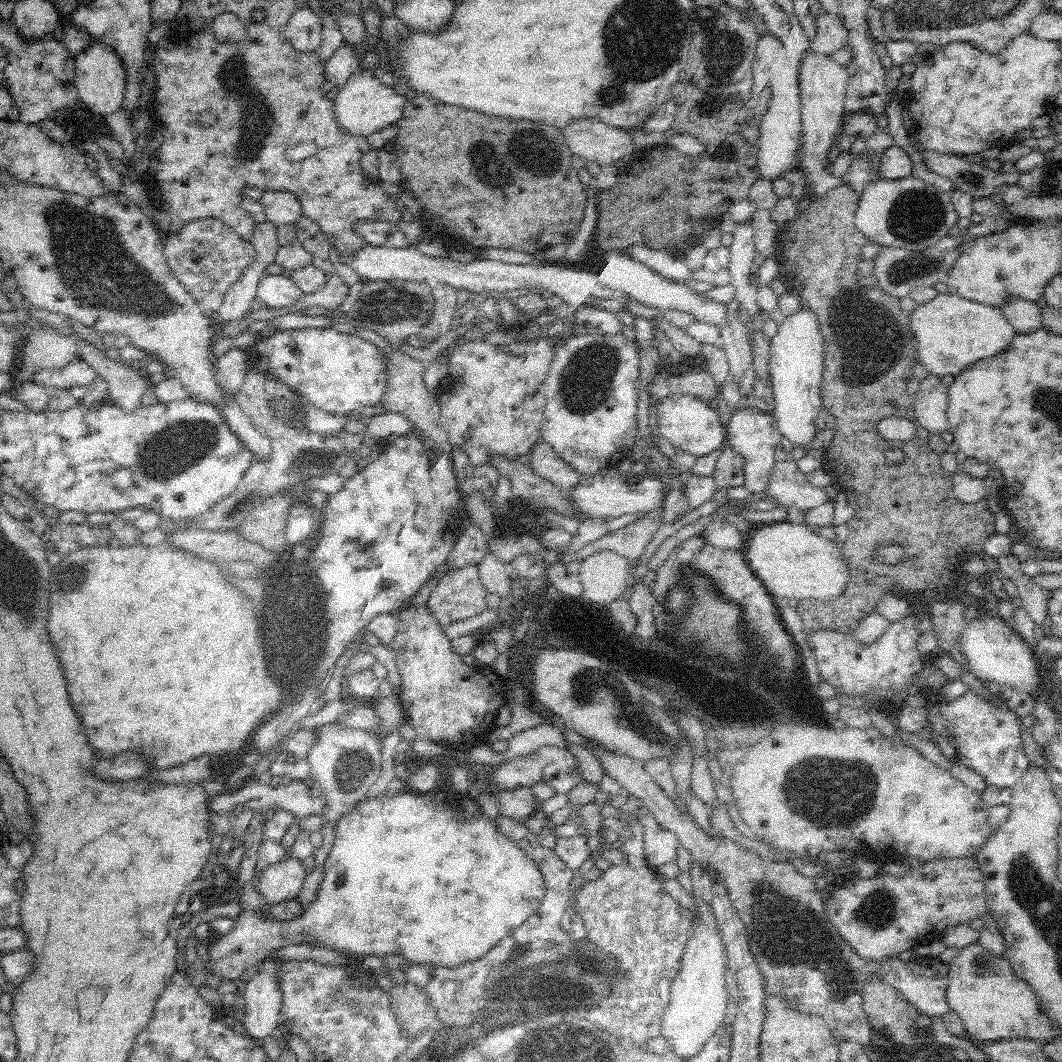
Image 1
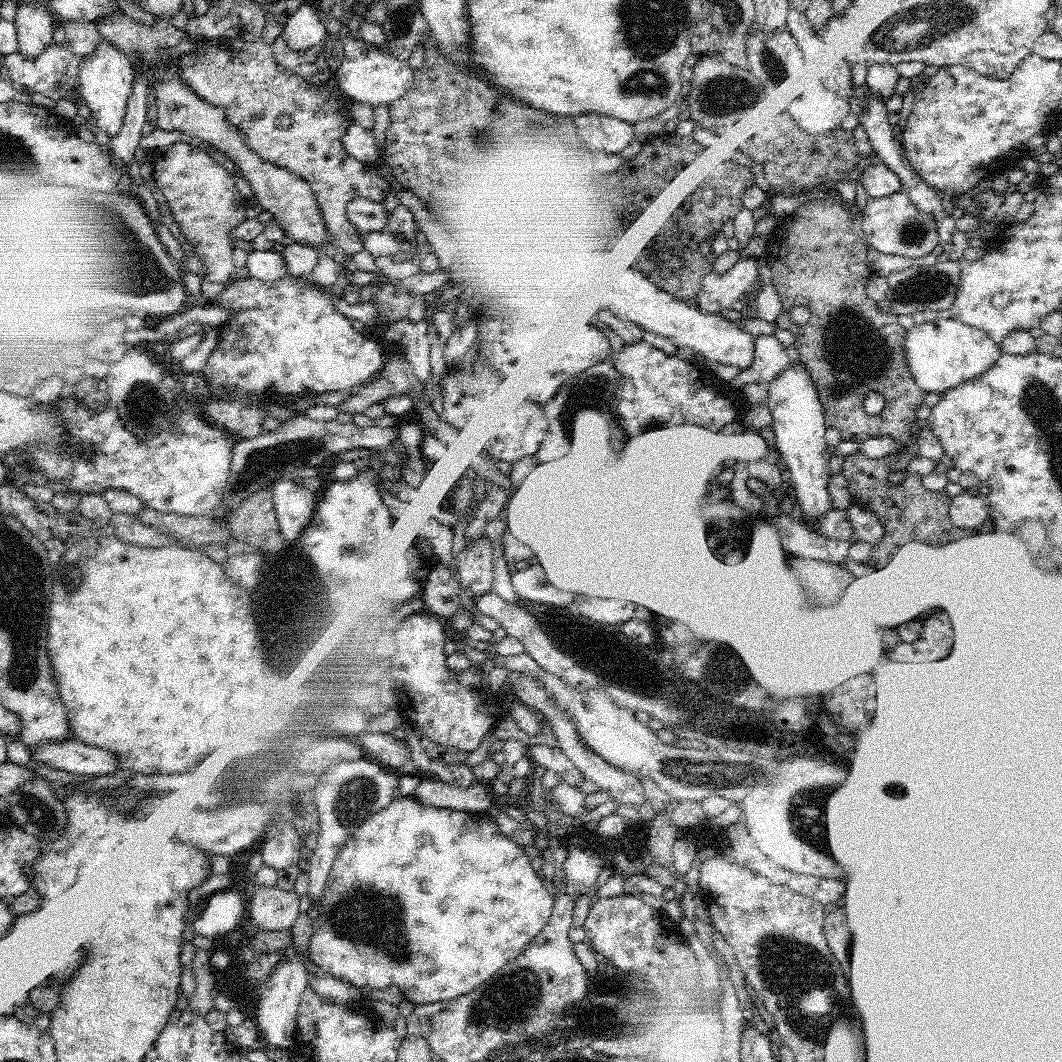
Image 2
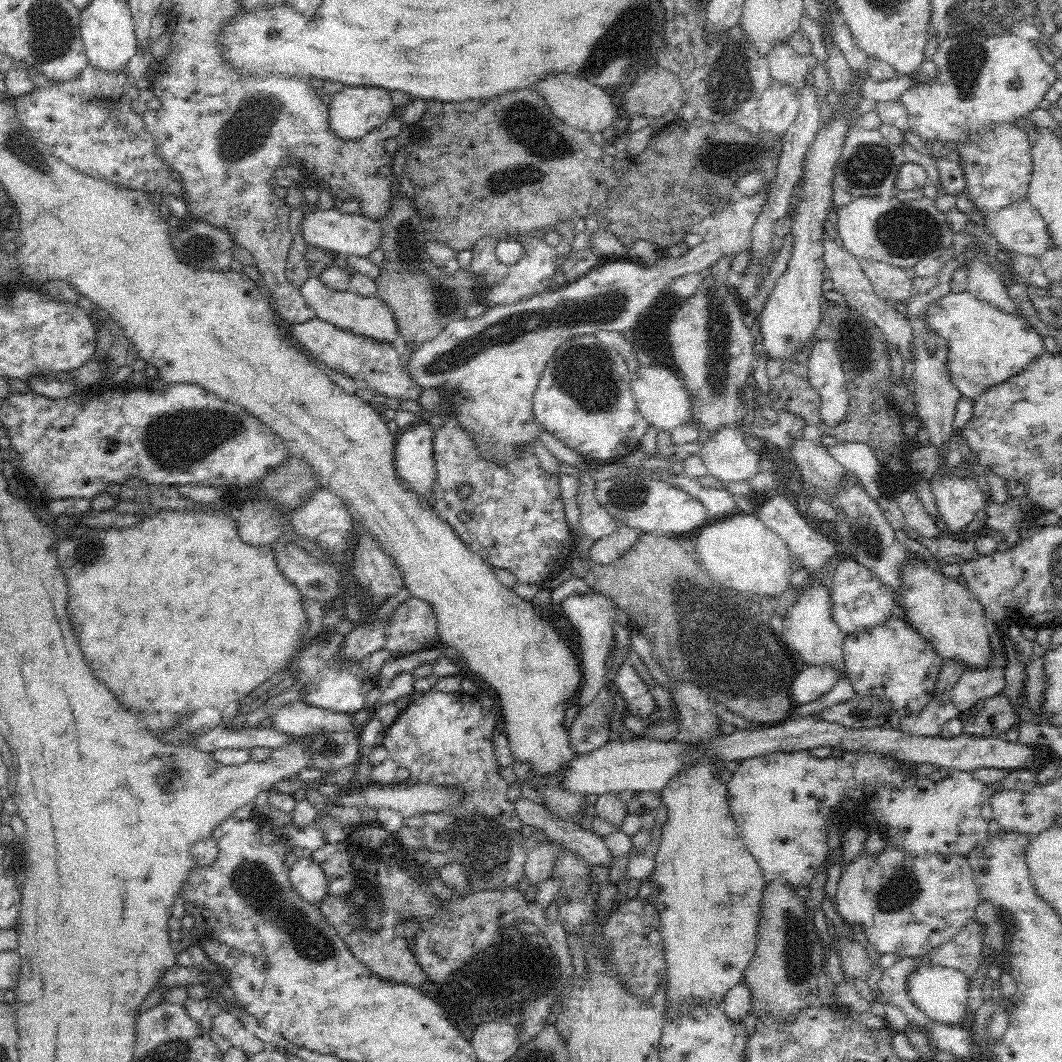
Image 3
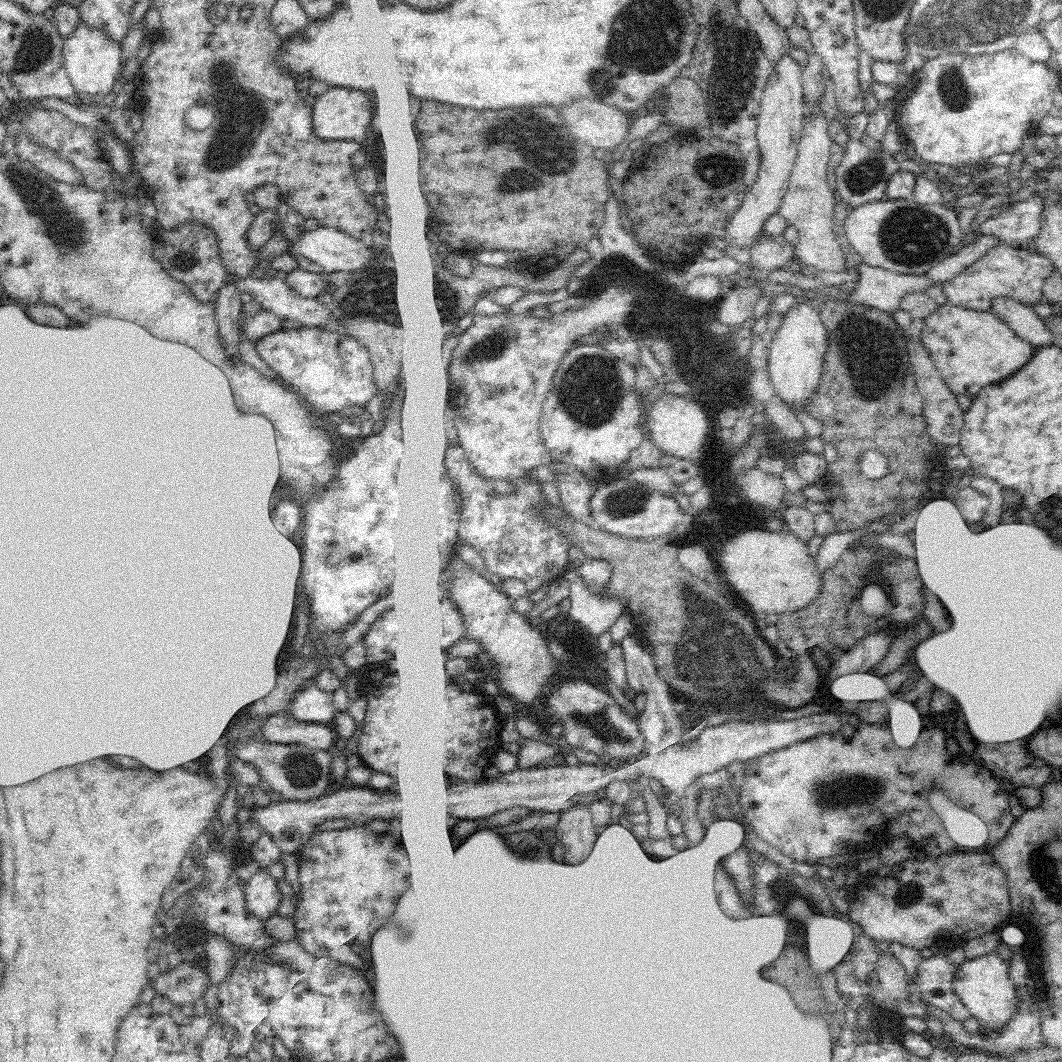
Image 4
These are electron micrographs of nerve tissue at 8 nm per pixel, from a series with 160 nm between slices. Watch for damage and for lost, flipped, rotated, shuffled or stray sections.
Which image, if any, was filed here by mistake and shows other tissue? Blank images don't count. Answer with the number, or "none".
none

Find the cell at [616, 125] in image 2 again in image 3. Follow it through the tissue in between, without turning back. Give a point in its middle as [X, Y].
[586, 108]

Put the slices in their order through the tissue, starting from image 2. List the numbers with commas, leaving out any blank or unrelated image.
2, 1, 4, 3

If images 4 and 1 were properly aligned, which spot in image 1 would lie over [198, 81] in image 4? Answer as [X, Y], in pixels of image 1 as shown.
[209, 83]

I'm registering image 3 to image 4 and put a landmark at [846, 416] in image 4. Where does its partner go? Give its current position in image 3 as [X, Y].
[836, 410]

